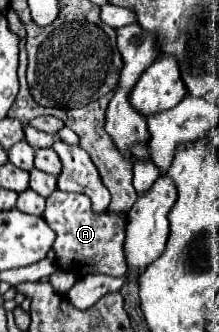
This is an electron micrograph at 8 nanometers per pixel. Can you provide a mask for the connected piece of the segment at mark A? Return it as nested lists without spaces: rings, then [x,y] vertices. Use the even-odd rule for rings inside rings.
[[[56,190],[46,200],[44,220],[56,232],[56,240],[52,250],[56,252],[56,266],[62,272],[70,272],[76,278],[88,274],[108,274],[108,276],[124,276],[124,232],[126,232],[126,214],[104,212],[94,214],[90,206],[90,198],[84,194],[62,192]]]

